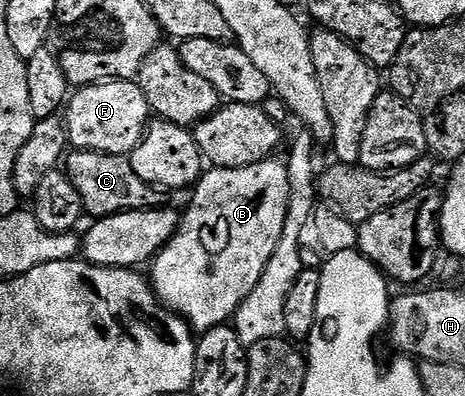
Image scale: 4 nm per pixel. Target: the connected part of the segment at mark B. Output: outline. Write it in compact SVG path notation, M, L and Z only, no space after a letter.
M280 157L264 158L259 164L234 170L210 169L202 173L189 207L180 215L177 234L151 262L151 285L158 298L174 314L180 314L194 331L204 332L224 326L237 313L243 300L251 296L251 288L259 284L259 276L267 268L267 260L275 256L275 248L283 236L289 211L289 168Z

